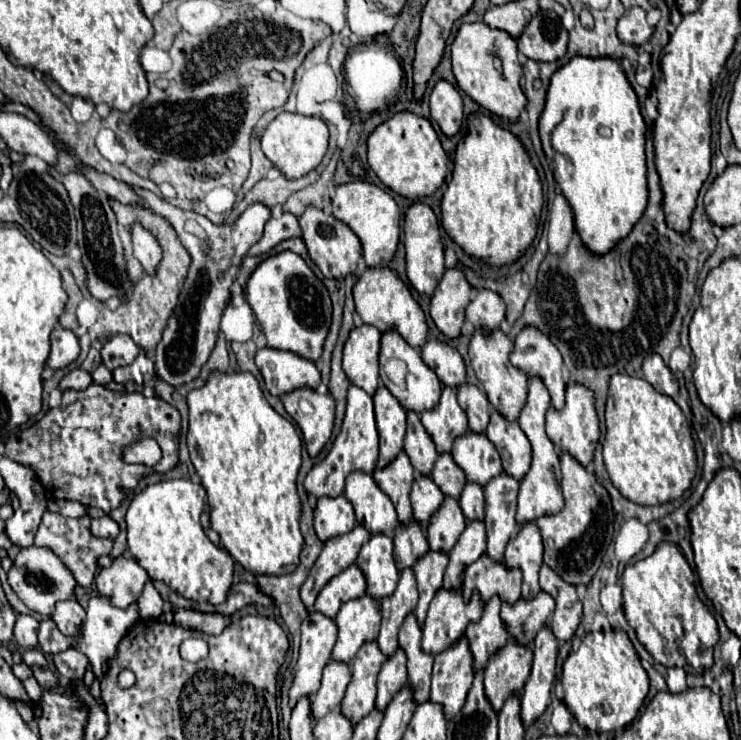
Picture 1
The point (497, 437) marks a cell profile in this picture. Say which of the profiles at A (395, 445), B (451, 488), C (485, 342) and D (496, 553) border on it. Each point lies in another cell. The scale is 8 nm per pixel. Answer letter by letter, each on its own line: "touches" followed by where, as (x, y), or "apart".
A: apart
B: apart
C: touches (503, 416)
D: touches (511, 477)

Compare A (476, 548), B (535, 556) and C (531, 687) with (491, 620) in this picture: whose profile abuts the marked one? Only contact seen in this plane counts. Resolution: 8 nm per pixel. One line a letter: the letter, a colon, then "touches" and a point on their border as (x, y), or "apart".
A: apart
B: apart
C: apart

